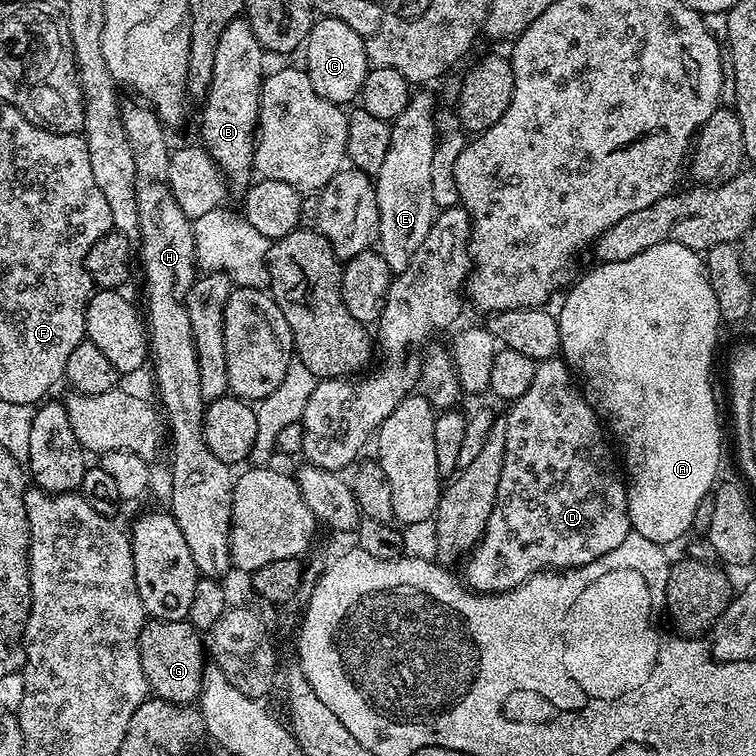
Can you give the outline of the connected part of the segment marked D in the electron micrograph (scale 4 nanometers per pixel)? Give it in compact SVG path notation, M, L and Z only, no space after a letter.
M560 358L539 361L534 370L534 380L530 382L528 389L522 394L522 398L511 401L509 408L512 409L509 410L508 416L506 415L504 420L506 426L506 458L502 466L502 478L498 482L496 505L486 522L486 530L482 534L482 538L476 543L476 547L472 549L467 557L466 563L468 565L464 568L464 576L468 579L466 581L467 587L476 594L495 594L507 591L510 588L516 588L532 576L548 570L544 568L580 568L583 564L592 564L595 560L610 555L615 548L620 548L623 544L626 544L632 532L632 523L628 513L628 490L621 473L620 476L616 473L616 464L618 468L617 453L616 456L612 453L612 448L608 445L609 437L606 435L606 428L601 417L597 416L596 411L584 399L584 393L574 383L573 373L567 363Z

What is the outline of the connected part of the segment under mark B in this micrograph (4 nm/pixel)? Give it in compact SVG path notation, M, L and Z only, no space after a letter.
M238 18L222 30L222 38L218 40L218 54L214 54L214 70L208 94L203 101L204 117L200 120L200 128L204 131L202 147L216 161L225 181L237 194L248 191L254 180L254 150L256 149L256 126L260 118L260 88L264 84L266 67L264 47L254 38L254 30L248 25L247 19Z

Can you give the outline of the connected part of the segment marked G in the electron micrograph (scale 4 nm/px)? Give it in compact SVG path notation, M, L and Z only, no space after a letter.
M149 619L145 623L138 638L138 658L153 697L185 706L199 697L206 667L206 644L200 636L201 633L189 619Z

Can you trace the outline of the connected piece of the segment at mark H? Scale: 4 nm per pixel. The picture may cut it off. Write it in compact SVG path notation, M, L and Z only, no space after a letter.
M136 102L140 104L125 103L120 109L120 117L124 123L126 134L132 143L132 153L134 154L134 166L136 167L136 182L135 190L138 198L138 216L140 218L140 239L139 243L143 247L138 250L138 264L144 267L144 296L148 299L148 316L146 312L146 332L150 337L150 360L154 365L154 392L158 397L160 396L159 407L164 407L163 415L166 417L167 425L170 427L170 436L172 432L172 508L170 507L170 515L178 522L178 526L182 530L182 536L186 538L186 546L190 546L190 554L194 554L194 562L196 563L199 575L204 578L224 578L227 574L228 568L233 567L232 563L232 485L234 483L234 472L227 464L223 464L218 458L214 458L214 454L210 450L210 446L206 446L206 438L204 437L204 409L206 401L202 398L202 392L198 390L198 362L196 361L196 351L194 350L194 338L192 337L192 327L190 326L190 314L186 310L184 300L190 294L192 283L196 281L198 275L198 257L196 254L196 247L194 246L194 238L192 237L192 221L188 219L186 214L182 214L182 210L178 206L178 202L172 193L172 187L168 184L170 182L170 147L164 141L164 131L166 125L159 116L156 115L156 109L144 102Z

